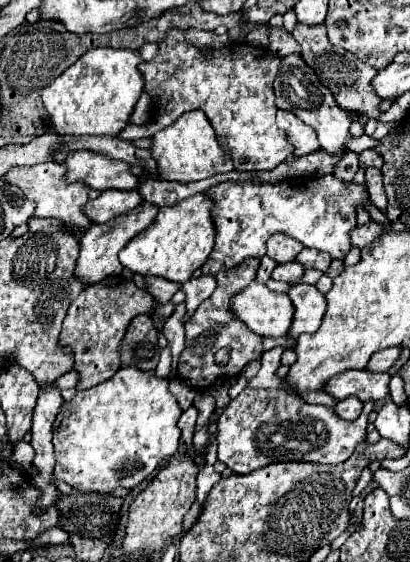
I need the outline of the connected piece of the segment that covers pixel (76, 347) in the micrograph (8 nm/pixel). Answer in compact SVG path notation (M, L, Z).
M123 276L105 278L93 286L87 286L69 306L63 320L59 346L67 346L73 354L73 370L79 374L77 390L87 390L105 382L121 368L119 346L127 332L129 322L139 314L149 314L153 308L153 296L147 290L135 286L133 280Z

